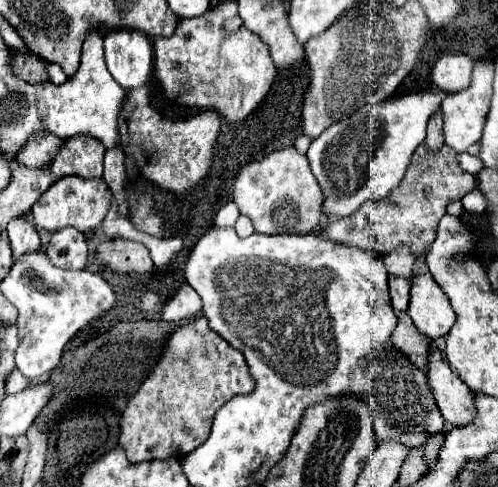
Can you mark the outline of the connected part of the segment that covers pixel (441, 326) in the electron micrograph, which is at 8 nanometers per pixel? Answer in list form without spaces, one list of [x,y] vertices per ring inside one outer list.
[[[419,274],[411,280],[411,304],[407,314],[417,330],[429,338],[447,336],[457,320],[447,294],[431,274]]]

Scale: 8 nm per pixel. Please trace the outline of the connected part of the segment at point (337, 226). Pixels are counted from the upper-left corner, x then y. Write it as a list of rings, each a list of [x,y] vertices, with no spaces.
[[[421,144],[411,156],[405,178],[389,192],[387,198],[365,202],[349,218],[327,216],[327,226],[321,230],[321,234],[333,242],[357,246],[379,256],[391,254],[403,244],[411,250],[413,256],[421,256],[427,254],[435,240],[439,218],[445,216],[445,206],[451,200],[461,200],[471,190],[473,176],[459,168],[455,150],[443,146],[437,154],[433,154],[425,144]]]

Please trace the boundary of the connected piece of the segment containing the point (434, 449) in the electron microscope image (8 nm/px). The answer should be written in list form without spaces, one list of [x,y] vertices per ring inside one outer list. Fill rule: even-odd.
[[[439,432],[439,434],[433,434],[433,436],[427,438],[427,442],[423,446],[423,462],[427,464],[427,468],[431,468],[431,466],[437,464],[443,440],[445,440],[445,432]]]

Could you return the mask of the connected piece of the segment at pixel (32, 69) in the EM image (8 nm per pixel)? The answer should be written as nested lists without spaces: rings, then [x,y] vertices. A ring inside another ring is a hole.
[[[15,52],[13,56],[15,56],[13,68],[17,70],[19,76],[23,76],[25,80],[29,80],[29,82],[33,82],[33,84],[49,80],[47,68],[45,68],[47,62],[45,62],[43,58],[37,58],[37,56],[33,56],[33,54],[23,56],[23,54],[19,54],[19,52]]]

